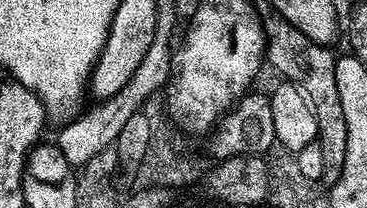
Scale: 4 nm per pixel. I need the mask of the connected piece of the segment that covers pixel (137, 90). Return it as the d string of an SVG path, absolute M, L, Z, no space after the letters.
M156 30L153 44L149 44L149 52L145 52L145 60L137 64L137 72L129 76L129 84L117 92L117 96L106 99L96 110L91 110L81 118L75 119L59 134L57 145L63 154L68 165L72 168L80 168L87 161L92 160L102 150L110 151L119 138L121 128L129 121L129 116L140 113L141 102L150 96L164 89L168 78L171 77L171 63L173 61L173 50L169 45L169 34L165 30Z

